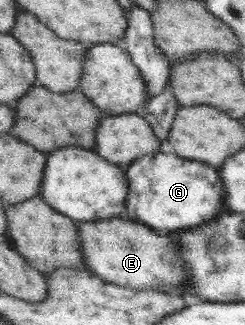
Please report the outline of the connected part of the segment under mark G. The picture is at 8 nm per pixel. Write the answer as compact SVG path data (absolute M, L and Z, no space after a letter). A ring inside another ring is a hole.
M164 149L155 154L146 154L137 160L133 160L133 163L124 167L124 170L128 180L125 216L133 222L147 225L158 233L194 228L194 226L206 224L206 222L227 210L222 201L224 188L219 170L209 167L205 163L181 158L168 149Z

